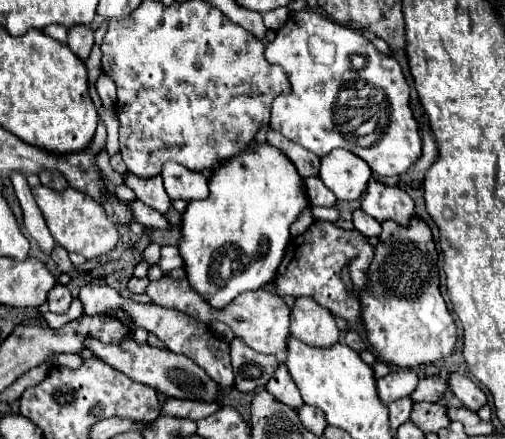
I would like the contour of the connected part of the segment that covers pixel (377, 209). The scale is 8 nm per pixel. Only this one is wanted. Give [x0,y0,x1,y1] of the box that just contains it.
[361,180,415,226]

